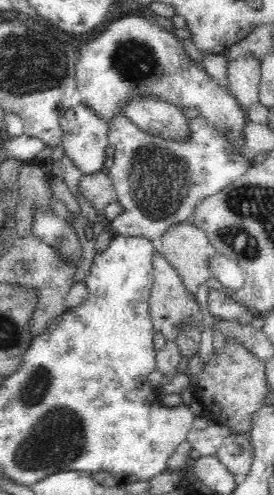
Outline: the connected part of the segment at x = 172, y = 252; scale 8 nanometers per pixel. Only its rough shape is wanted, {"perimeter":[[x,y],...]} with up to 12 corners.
{"perimeter":[[183,222],[156,238],[191,295],[213,277],[206,232]]}

